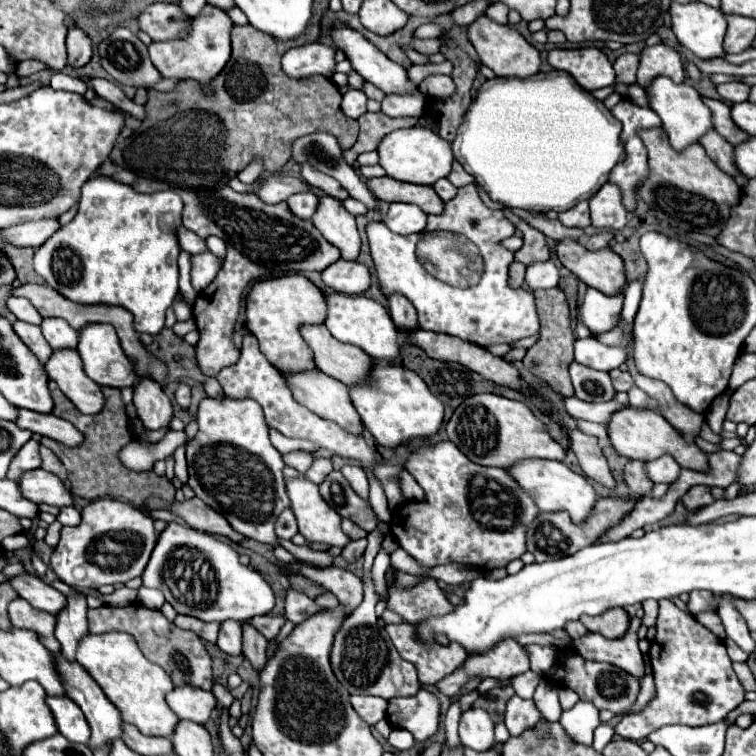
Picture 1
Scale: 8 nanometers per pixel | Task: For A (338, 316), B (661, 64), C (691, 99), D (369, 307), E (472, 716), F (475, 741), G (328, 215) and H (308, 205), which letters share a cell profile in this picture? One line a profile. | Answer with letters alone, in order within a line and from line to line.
A D
B
C
E F
G
H

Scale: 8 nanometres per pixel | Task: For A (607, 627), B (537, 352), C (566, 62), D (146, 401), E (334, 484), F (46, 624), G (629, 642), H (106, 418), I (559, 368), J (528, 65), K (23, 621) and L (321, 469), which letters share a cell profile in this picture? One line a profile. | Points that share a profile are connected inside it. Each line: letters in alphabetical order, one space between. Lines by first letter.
A
B I
C
D
E
F K
G
H
J
L

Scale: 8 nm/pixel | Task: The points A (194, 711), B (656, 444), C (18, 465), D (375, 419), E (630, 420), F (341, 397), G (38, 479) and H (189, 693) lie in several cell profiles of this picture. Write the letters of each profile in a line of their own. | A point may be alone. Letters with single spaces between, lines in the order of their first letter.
A H
B E
C
D
F
G

